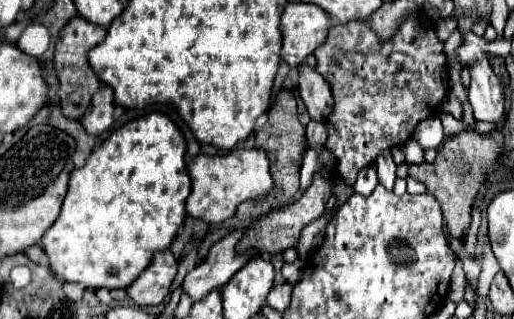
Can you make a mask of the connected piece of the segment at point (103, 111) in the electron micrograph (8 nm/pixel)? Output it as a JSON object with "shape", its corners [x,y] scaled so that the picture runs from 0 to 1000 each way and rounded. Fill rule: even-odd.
{"shape":[[[196,266],[185,304],[177,310],[177,329],[169,354],[158,367],[158,392],[173,423],[196,423],[220,392],[220,279],[208,266]]]}

